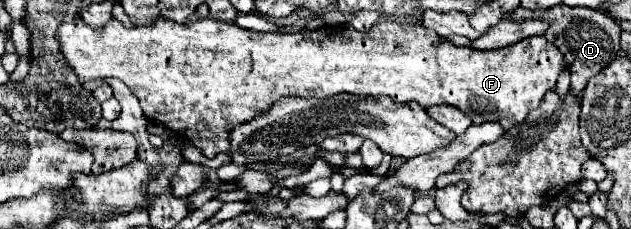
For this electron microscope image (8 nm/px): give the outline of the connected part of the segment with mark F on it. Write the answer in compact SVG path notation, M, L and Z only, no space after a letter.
M78 19L74 23L60 25L58 41L66 63L76 71L80 83L104 77L122 79L140 99L148 121L168 127L176 137L190 141L208 159L228 151L232 127L248 123L248 119L268 111L268 107L272 107L280 97L308 99L332 97L338 93L350 93L356 97L388 95L394 103L416 99L424 109L434 105L452 105L470 115L474 125L500 121L504 129L510 129L516 123L522 123L528 111L542 103L544 93L556 85L560 71L566 69L560 51L544 37L528 37L516 45L480 51L442 41L436 31L428 31L422 23L412 25L396 21L380 21L366 33L356 31L348 23L304 29L300 33L260 33L212 19L188 25L160 19L154 25L132 29L126 29L120 21L112 19L108 27L98 33Z

